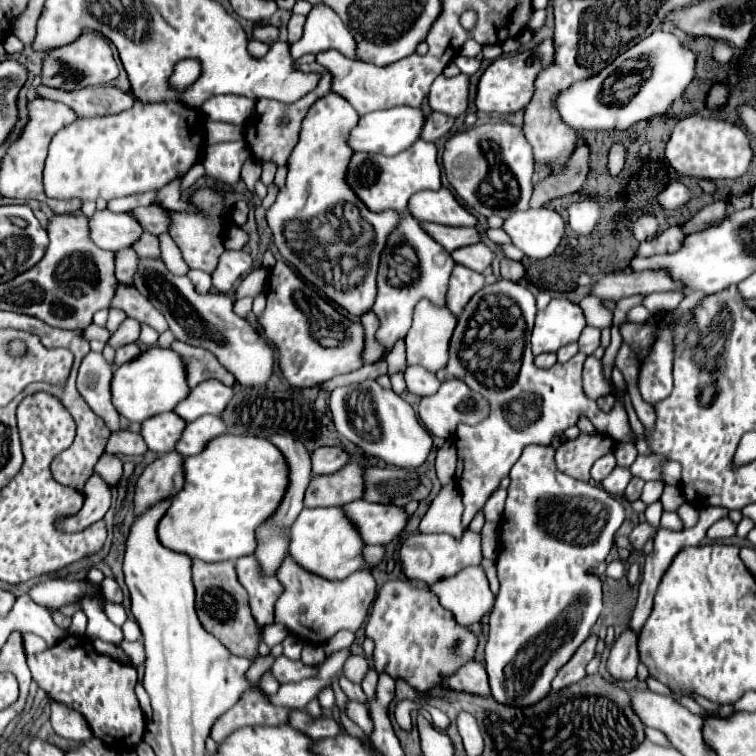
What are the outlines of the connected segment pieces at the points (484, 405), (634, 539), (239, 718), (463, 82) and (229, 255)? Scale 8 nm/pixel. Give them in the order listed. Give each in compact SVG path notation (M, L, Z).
M452 379L452 381L444 381L442 387L438 389L438 393L434 393L430 397L424 397L420 401L418 415L424 423L424 427L434 437L448 439L448 437L454 435L456 425L460 425L460 423L476 425L476 423L484 421L484 417L488 417L488 401L484 397L480 397L480 393L472 393L472 389L468 389L468 385L464 385L464 381Z
M644 521L644 523L638 523L638 525L634 527L634 531L630 533L630 543L634 545L636 551L640 551L640 549L644 547L644 543L646 543L652 535L654 535L654 527L652 527L652 525L648 525L646 521Z
M248 691L214 723L210 737L216 743L222 743L232 731L246 725L282 725L288 721L288 711L290 709L286 707L274 707L260 691Z
M438 75L428 93L428 105L432 111L458 117L468 107L468 75L456 77Z
M224 251L220 255L220 263L212 273L212 285L220 293L230 293L240 275L244 275L252 267L252 257L248 251Z

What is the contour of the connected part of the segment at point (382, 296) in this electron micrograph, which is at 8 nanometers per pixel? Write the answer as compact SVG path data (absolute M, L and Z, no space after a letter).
M406 215L392 231L386 249L382 251L378 269L378 295L372 309L380 321L376 341L384 347L384 355L392 351L396 341L406 337L412 323L412 311L420 299L428 299L434 305L446 305L446 291L452 267L454 263L450 253L426 235L412 215Z

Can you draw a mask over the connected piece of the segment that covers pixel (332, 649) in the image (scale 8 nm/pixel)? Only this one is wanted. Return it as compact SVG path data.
M340 631L340 633L336 633L328 643L324 643L324 651L326 651L326 655L330 657L332 653L336 653L336 651L340 651L340 649L348 649L348 647L352 645L352 641L354 641L354 633L350 633L350 631Z

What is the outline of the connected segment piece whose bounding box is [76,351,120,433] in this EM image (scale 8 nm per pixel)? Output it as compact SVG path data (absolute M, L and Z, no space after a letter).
M90 351L78 369L78 379L76 379L76 387L78 393L82 395L82 399L90 405L90 409L94 409L94 413L106 421L104 425L112 431L118 433L120 425L118 425L118 413L110 401L110 379L112 379L112 365L102 357L102 353L94 353Z

